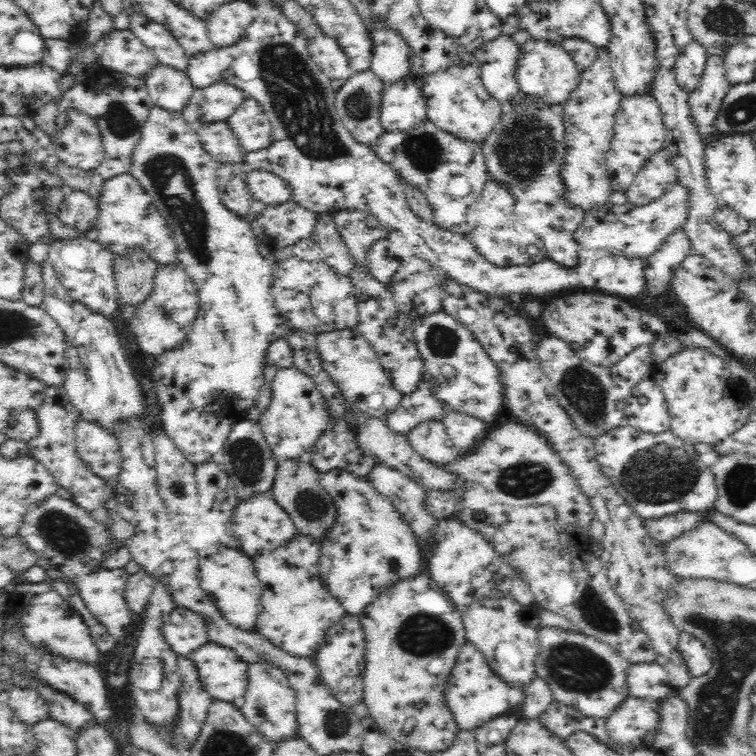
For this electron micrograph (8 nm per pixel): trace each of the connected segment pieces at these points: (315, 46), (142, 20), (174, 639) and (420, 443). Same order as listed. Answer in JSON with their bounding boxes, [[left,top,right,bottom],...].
[[308,30,355,80],[129,12,188,70],[162,606,209,656],[406,420,462,467]]

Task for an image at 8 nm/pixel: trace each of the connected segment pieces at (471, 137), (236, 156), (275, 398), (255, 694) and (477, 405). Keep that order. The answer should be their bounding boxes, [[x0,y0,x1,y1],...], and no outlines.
[[419,55,502,144],[198,122,245,164],[258,367,330,461],[238,663,299,744],[414,310,506,426]]

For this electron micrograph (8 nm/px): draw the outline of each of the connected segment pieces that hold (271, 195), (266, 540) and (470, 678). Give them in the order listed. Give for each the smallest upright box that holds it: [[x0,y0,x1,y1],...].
[[245,169,292,205],[232,493,298,557],[446,642,525,730]]

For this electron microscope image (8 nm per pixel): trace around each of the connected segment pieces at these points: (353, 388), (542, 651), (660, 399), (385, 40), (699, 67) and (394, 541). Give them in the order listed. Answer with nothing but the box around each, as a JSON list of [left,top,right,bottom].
[[316,328,404,419],[536,627,630,719],[624,377,671,434],[371,18,413,84],[674,40,708,94],[319,468,424,614]]

